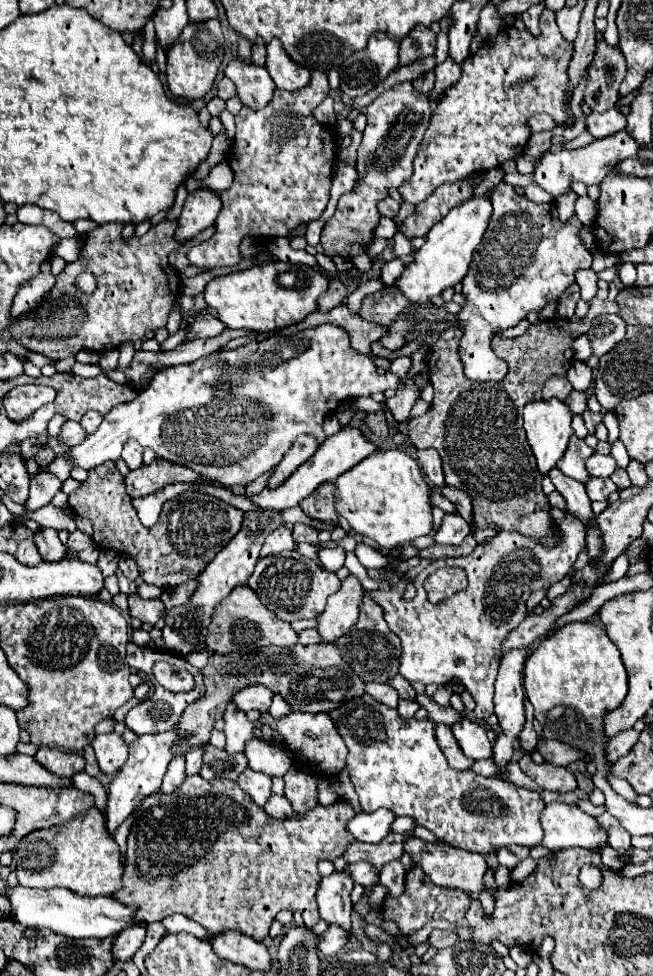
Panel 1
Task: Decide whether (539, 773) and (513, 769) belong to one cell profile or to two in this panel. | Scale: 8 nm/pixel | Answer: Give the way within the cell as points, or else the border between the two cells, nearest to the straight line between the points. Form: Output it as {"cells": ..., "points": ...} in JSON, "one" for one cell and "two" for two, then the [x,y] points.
{"cells":"two","points":[[518,763],[520,765],[520,768],[522,769],[522,772],[524,772],[524,774],[527,774],[539,787]]}

